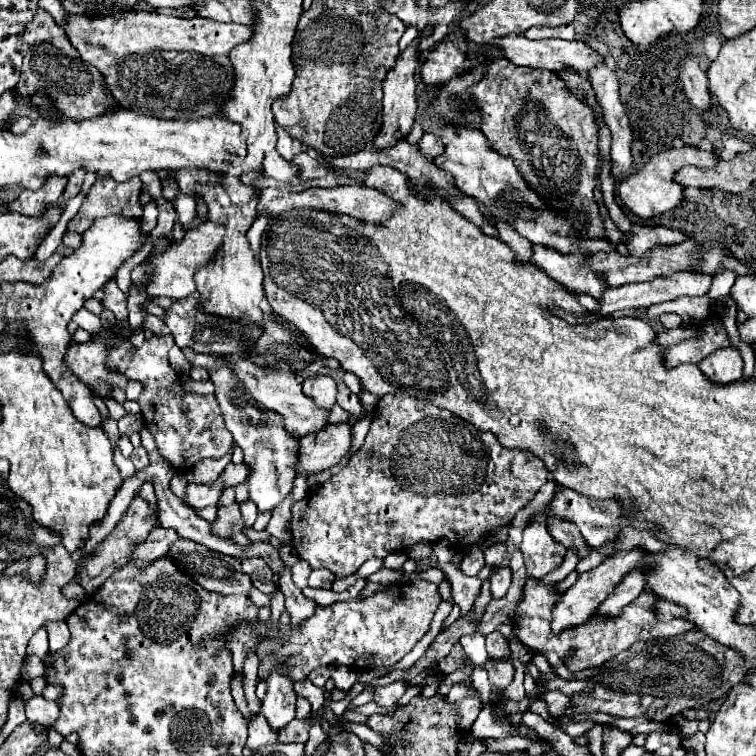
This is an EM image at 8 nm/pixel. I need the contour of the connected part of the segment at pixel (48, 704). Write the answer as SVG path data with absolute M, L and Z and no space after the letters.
M34 696L26 702L28 722L40 722L44 726L52 726L60 716L60 704L54 700L44 700L42 696Z

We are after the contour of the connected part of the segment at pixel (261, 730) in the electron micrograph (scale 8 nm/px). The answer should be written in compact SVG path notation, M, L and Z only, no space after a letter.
M256 714L254 720L248 722L248 728L250 728L250 736L248 736L248 744L246 746L250 750L256 750L260 746L278 742L278 730L274 730L262 714Z

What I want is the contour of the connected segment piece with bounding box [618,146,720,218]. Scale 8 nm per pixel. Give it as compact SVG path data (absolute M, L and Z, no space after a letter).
M684 146L680 150L672 148L672 150L658 152L656 156L652 156L648 160L648 164L642 166L642 170L638 170L636 174L620 180L620 184L618 184L620 202L624 202L624 206L640 218L652 218L656 214L672 210L684 198L684 186L674 180L676 172L680 168L688 166L688 164L692 164L692 166L716 166L718 162L720 162L720 158L714 150L700 150L696 146Z

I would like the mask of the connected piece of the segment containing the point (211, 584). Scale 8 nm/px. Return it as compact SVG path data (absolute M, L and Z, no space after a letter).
M176 540L172 546L170 546L170 554L176 558L176 562L180 562L180 566L184 566L184 570L194 576L196 582L200 582L206 590L212 590L212 592L218 592L218 594L244 594L248 596L250 590L254 588L252 586L252 580L248 574L242 572L242 566L240 566L240 560L234 558L234 556L226 556L226 554L218 554L214 550L208 550L196 542L190 542L190 540Z

